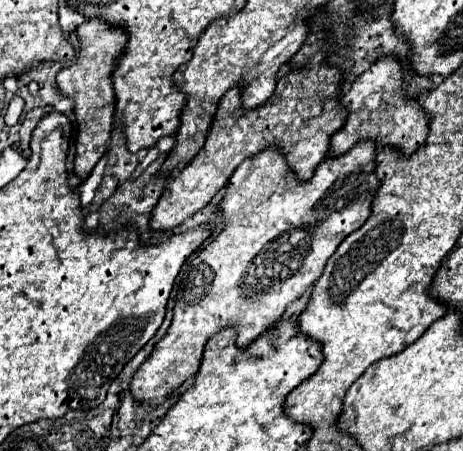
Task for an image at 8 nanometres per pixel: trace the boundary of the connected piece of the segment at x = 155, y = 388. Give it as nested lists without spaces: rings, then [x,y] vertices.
[[[370,139],[358,141],[350,151],[346,151],[346,153],[340,155],[340,157],[324,159],[324,161],[316,167],[314,175],[312,175],[310,179],[306,179],[306,181],[300,181],[300,179],[290,171],[288,163],[286,163],[286,155],[280,151],[280,147],[272,147],[272,145],[270,145],[270,147],[266,147],[262,153],[258,153],[258,155],[254,155],[254,157],[242,161],[242,163],[238,165],[238,169],[234,171],[234,175],[230,177],[228,187],[226,187],[226,195],[224,195],[224,199],[220,201],[220,207],[222,207],[222,211],[224,211],[224,215],[226,215],[226,219],[224,219],[224,221],[226,221],[226,227],[224,227],[224,231],[222,231],[206,249],[198,251],[198,255],[196,255],[194,259],[190,259],[190,261],[182,267],[182,273],[180,273],[180,279],[178,279],[176,307],[174,307],[172,325],[170,325],[168,333],[162,337],[162,341],[154,347],[152,355],[148,357],[148,361],[144,361],[144,367],[140,367],[140,371],[136,371],[136,379],[132,379],[132,391],[136,391],[136,399],[144,399],[144,403],[152,403],[152,399],[156,399],[156,403],[160,403],[160,399],[164,399],[164,395],[170,395],[174,389],[178,389],[188,377],[192,377],[192,375],[198,371],[200,361],[202,361],[202,353],[204,353],[204,347],[206,347],[208,339],[214,337],[220,329],[224,329],[224,327],[236,327],[236,331],[238,331],[238,347],[246,347],[246,345],[252,343],[268,325],[272,325],[274,321],[278,321],[280,315],[284,313],[284,309],[286,309],[292,301],[296,301],[298,297],[302,297],[302,293],[322,275],[326,261],[332,257],[332,253],[334,253],[334,251],[338,249],[338,245],[344,241],[344,237],[350,235],[352,231],[360,229],[360,227],[366,223],[366,219],[370,217],[370,213],[372,213],[372,201],[374,201],[372,197],[376,195],[376,191],[378,191],[378,187],[380,187],[380,181],[378,181],[374,169],[376,169],[376,143],[372,143]]]

